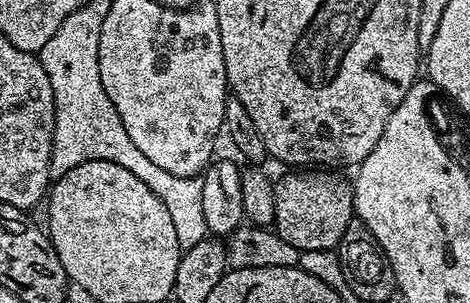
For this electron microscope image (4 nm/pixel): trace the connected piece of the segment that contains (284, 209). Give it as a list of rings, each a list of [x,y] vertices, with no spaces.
[[[298,169],[289,172],[284,177],[277,178],[273,184],[275,189],[274,231],[299,252],[335,250],[340,244],[342,234],[346,231],[346,225],[355,216],[351,180],[348,177],[340,177],[339,172],[330,169]]]

